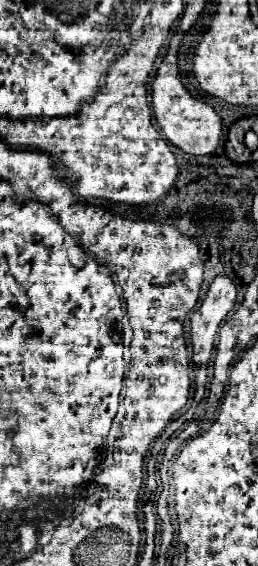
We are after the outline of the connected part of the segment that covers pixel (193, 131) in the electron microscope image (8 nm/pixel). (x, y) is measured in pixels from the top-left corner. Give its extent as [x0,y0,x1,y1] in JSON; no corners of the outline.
[152,52,222,154]

